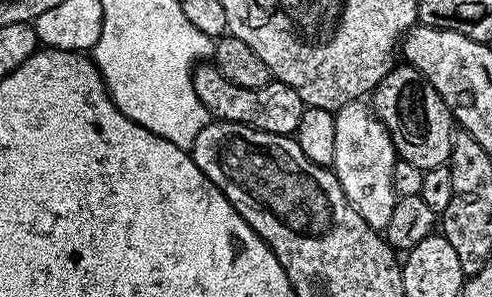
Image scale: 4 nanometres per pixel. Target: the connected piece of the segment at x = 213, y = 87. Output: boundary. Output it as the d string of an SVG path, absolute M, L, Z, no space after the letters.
M202 64L195 69L194 87L196 96L200 96L200 104L208 108L211 116L223 122L239 122L264 132L288 135L293 135L300 124L304 103L295 90L277 80L271 80L266 86L255 90L240 88L240 84L232 84L232 80L223 76L217 66Z

